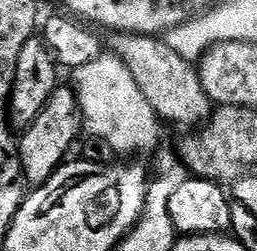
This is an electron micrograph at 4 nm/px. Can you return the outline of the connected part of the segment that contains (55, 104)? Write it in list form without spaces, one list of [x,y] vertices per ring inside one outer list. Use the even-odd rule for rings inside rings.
[[[58,85],[54,93],[46,101],[42,113],[19,136],[20,164],[24,170],[24,182],[29,188],[40,187],[50,178],[60,164],[69,158],[68,150],[72,142],[82,135],[82,120],[80,118],[80,102],[71,86]]]

